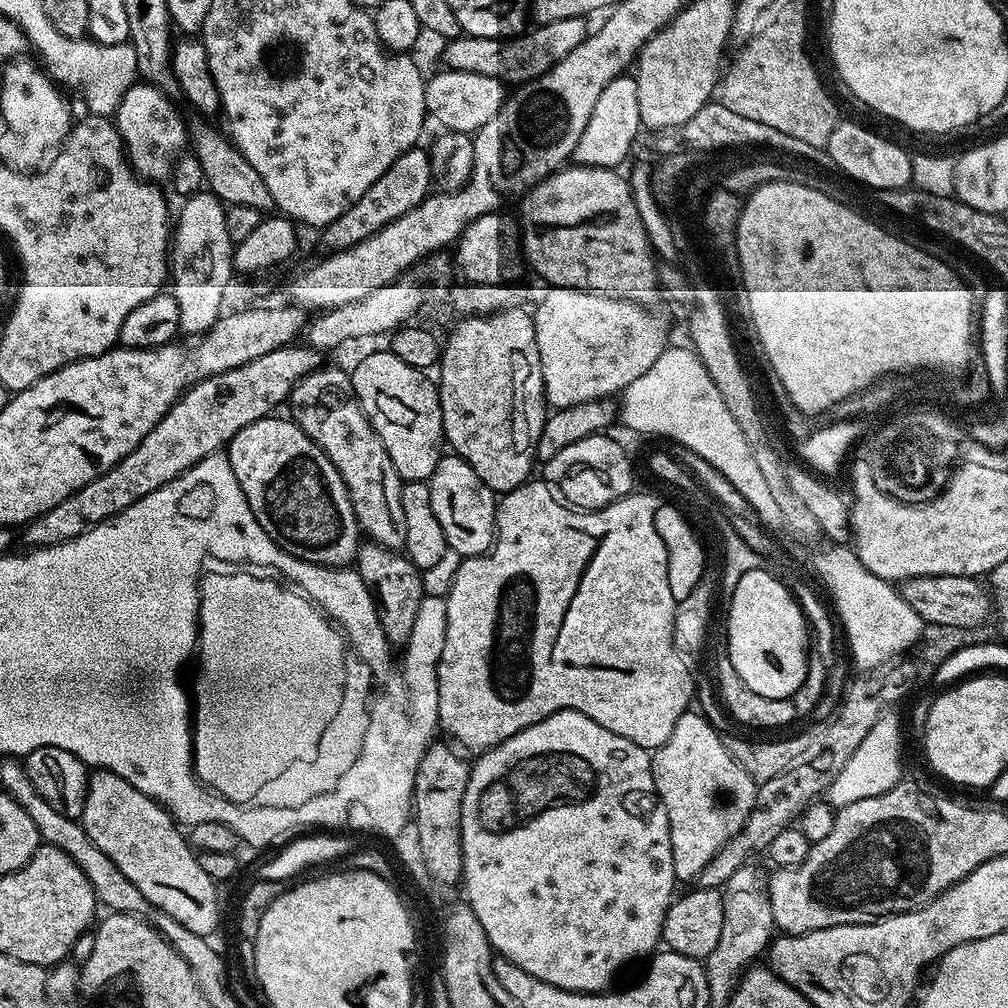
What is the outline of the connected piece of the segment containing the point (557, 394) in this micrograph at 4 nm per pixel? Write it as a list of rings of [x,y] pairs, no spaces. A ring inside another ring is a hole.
[[[549,287],[547,291],[540,305],[534,308],[532,321],[538,338],[538,358],[542,358],[544,398],[553,409],[578,408],[581,404],[592,404],[623,393],[636,378],[646,374],[669,343],[663,322],[632,301],[602,296],[598,292],[582,292],[577,288]]]

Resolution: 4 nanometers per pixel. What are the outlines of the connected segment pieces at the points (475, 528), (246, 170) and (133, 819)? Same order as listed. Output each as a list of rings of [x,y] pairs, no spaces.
[[[455,454],[441,455],[438,466],[434,470],[434,474],[427,480],[428,489],[430,490],[430,506],[434,506],[434,514],[438,518],[438,523],[442,525],[442,534],[446,534],[446,542],[449,549],[453,553],[457,552],[457,557],[463,558],[466,556],[480,556],[483,552],[488,552],[492,549],[493,543],[496,539],[496,506],[498,503],[497,493],[490,490],[490,486],[486,486],[486,482],[482,482],[482,478],[478,478],[478,474],[474,474],[474,470],[466,461]]]
[[[196,118],[192,125],[186,128],[190,141],[190,152],[198,158],[202,166],[204,184],[210,189],[213,196],[224,201],[225,205],[231,206],[254,206],[261,214],[267,213],[273,207],[270,190],[266,190],[266,182],[262,182],[262,177],[258,175],[258,170],[246,162],[246,158],[236,149],[235,144],[223,131],[211,128],[207,124],[207,119]]]
[[[97,768],[89,775],[86,806],[79,822],[94,846],[118,866],[155,910],[164,911],[194,934],[212,936],[211,932],[220,924],[217,881],[202,870],[199,855],[163,804],[130,786],[126,778]]]

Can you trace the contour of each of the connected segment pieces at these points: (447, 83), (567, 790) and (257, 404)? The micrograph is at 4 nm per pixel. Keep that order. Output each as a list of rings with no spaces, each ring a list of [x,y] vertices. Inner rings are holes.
[[[453,68],[439,71],[427,77],[424,86],[424,110],[431,119],[433,116],[441,124],[441,129],[474,134],[498,114],[506,99],[505,85],[498,78],[486,78],[486,74]]]
[[[562,710],[542,718],[542,722],[534,726],[526,726],[526,730],[506,738],[506,742],[494,746],[489,752],[479,753],[475,760],[468,774],[466,794],[462,798],[462,889],[468,895],[468,907],[478,918],[482,930],[486,930],[493,949],[514,966],[522,966],[526,974],[534,974],[534,978],[542,978],[542,982],[550,982],[550,986],[571,992],[609,991],[613,987],[612,976],[618,975],[627,964],[640,959],[643,961],[657,951],[666,910],[672,905],[677,891],[675,888],[678,887],[670,826],[654,786],[649,749],[630,742],[630,738],[622,738],[622,734],[606,730],[606,726],[598,726],[594,718],[586,718],[586,714],[578,710]]]
[[[289,346],[270,350],[246,366],[234,366],[222,374],[207,376],[181,395],[172,408],[138,442],[138,446],[122,462],[118,462],[106,474],[95,476],[82,490],[70,494],[54,510],[46,510],[38,518],[29,520],[23,525],[24,540],[29,549],[45,548],[78,538],[86,534],[102,521],[117,516],[126,506],[134,506],[146,494],[158,490],[163,484],[169,484],[198,462],[221,451],[250,422],[258,422],[263,416],[271,416],[277,411],[280,403],[292,395],[292,386],[303,376],[311,376],[321,367],[322,352],[309,346]]]

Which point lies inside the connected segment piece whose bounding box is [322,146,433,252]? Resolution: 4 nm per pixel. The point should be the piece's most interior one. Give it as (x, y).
(407, 183)

